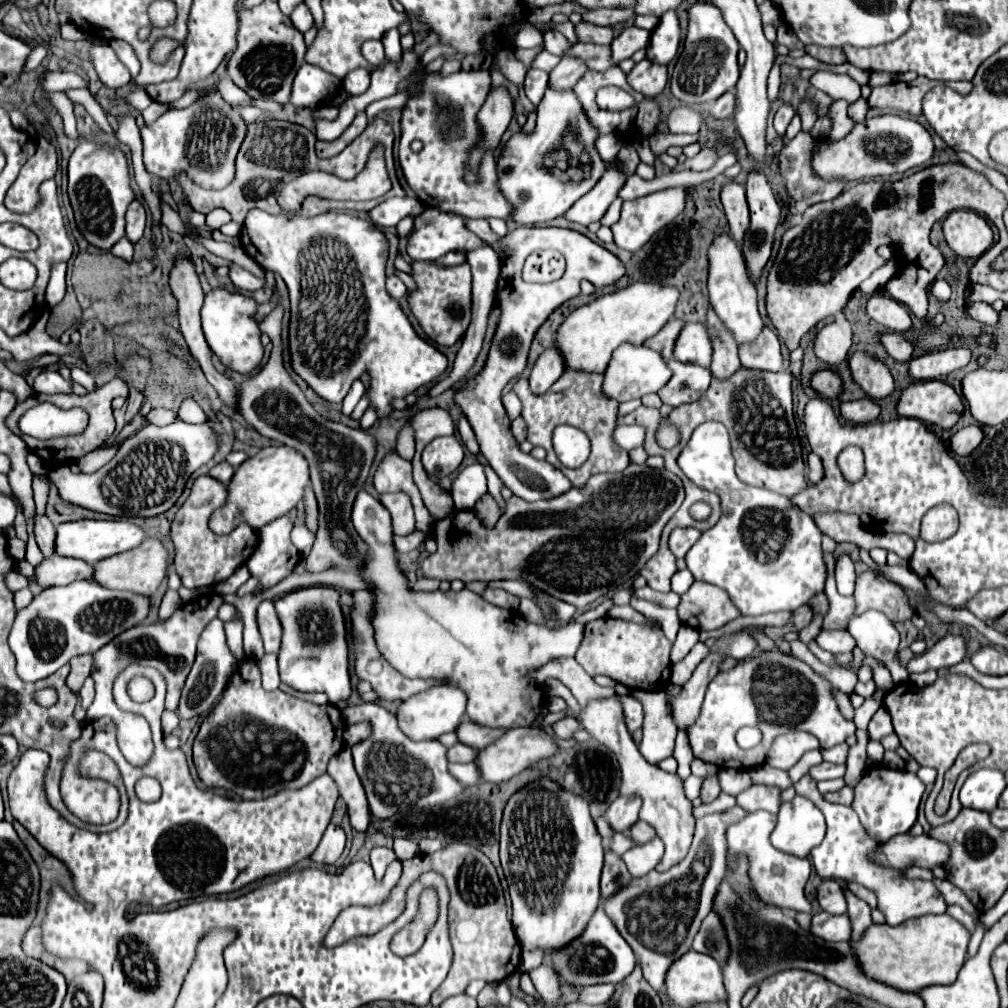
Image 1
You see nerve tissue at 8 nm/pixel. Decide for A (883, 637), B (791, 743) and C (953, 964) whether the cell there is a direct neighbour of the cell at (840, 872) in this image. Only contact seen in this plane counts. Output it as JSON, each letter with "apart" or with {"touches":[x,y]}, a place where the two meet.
{"A":"apart","B":"apart","C":{"touches":[914,918]}}

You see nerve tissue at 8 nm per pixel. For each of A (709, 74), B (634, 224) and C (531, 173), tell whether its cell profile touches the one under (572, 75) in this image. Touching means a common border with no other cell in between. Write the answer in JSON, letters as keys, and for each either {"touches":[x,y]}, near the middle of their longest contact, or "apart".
{"A":"apart","B":"apart","C":{"touches":[559,89]}}

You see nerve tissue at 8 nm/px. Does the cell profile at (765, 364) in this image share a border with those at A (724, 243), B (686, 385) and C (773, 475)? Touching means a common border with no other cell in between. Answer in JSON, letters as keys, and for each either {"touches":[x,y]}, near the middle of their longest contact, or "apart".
{"A":{"touches":[751,339]},"B":"apart","C":{"touches":[761,370]}}

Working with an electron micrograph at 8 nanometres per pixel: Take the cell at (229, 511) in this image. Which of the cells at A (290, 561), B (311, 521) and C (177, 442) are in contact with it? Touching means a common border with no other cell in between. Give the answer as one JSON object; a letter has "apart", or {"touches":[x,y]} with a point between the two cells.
{"A":{"touches":[273,520]},"B":{"touches":[303,492]},"C":"apart"}

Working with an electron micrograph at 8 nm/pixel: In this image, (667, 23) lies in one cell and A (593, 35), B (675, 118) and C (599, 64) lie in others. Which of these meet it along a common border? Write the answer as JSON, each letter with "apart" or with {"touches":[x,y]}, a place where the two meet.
{"A":"apart","B":"apart","C":"apart"}

